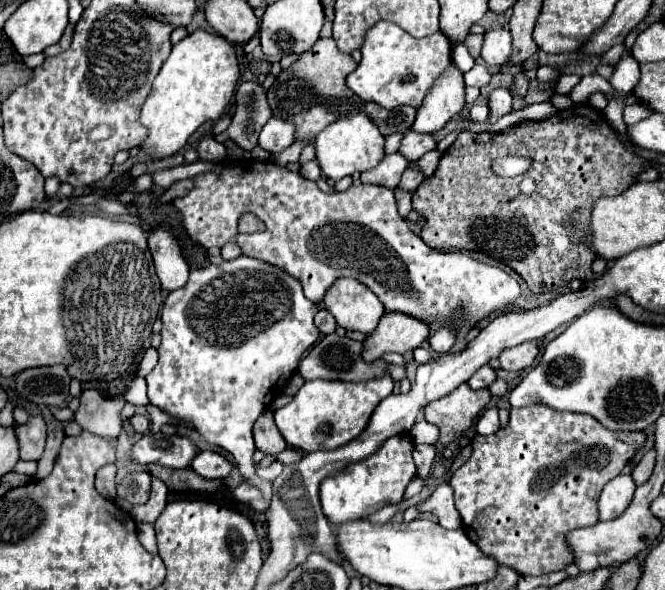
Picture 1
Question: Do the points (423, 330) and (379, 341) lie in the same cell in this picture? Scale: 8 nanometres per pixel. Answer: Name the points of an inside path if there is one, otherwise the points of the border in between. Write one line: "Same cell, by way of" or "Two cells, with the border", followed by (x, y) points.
Same cell, by way of (408, 331)

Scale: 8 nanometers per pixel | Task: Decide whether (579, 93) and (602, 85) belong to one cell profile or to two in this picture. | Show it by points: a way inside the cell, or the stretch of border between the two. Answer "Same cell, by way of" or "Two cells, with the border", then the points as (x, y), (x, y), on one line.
Same cell, by way of (591, 87)

